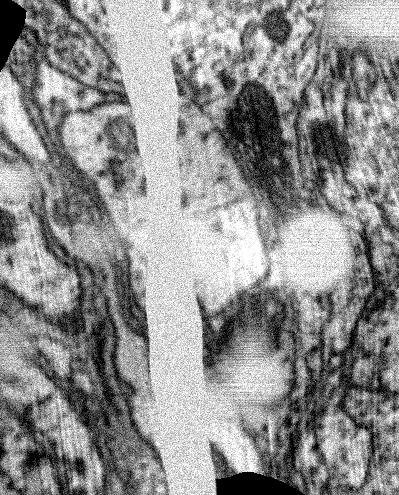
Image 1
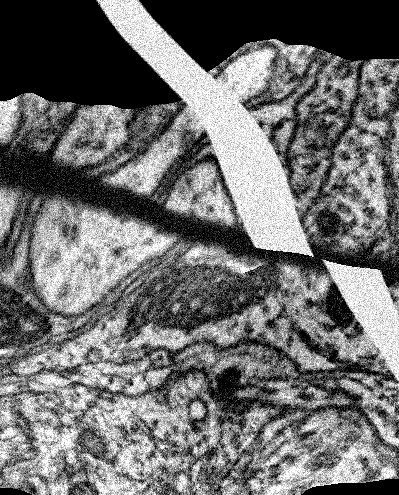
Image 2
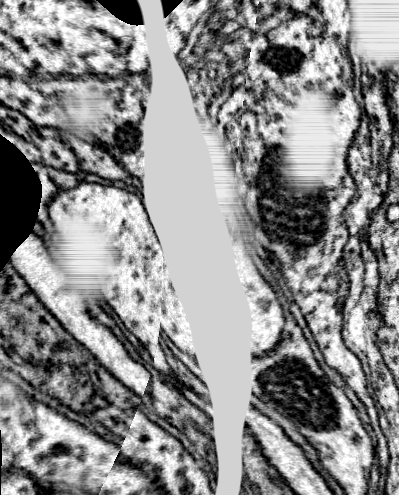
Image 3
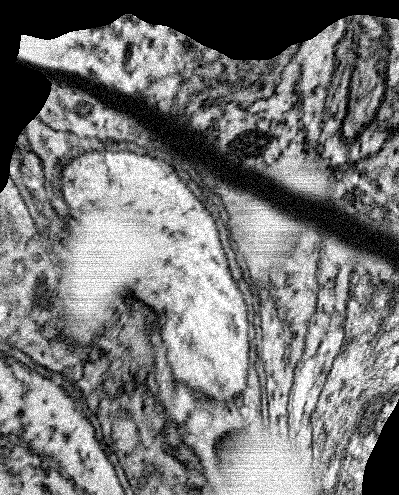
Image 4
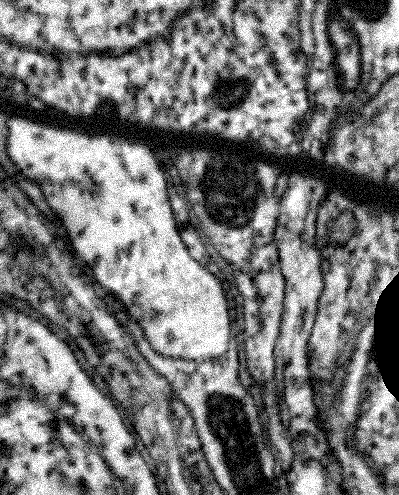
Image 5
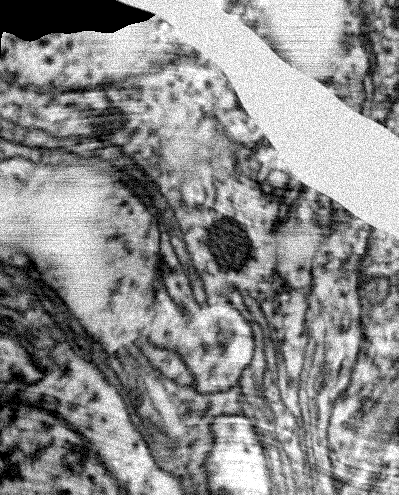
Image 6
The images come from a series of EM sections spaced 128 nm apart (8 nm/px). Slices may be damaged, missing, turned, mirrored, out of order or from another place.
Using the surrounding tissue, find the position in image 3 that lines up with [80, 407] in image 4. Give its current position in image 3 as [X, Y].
[100, 422]

